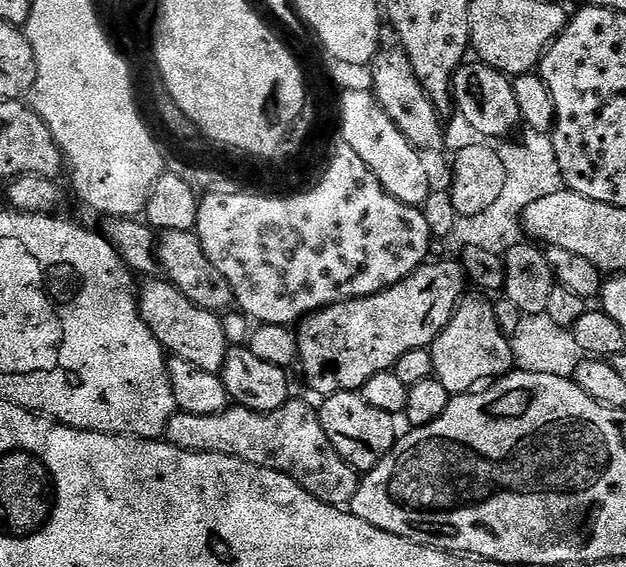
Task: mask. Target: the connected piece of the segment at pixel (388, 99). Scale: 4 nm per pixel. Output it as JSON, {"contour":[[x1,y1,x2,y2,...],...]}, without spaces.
{"contour":[[399,46,381,47,376,53,376,59,370,65,372,71,371,91,376,101,390,114,390,118,406,134,406,138,414,147,421,150,427,148,440,148,444,144,444,132,440,129,441,113,436,111,432,99,426,94,426,90,418,82,414,70,410,66,410,58]]}

